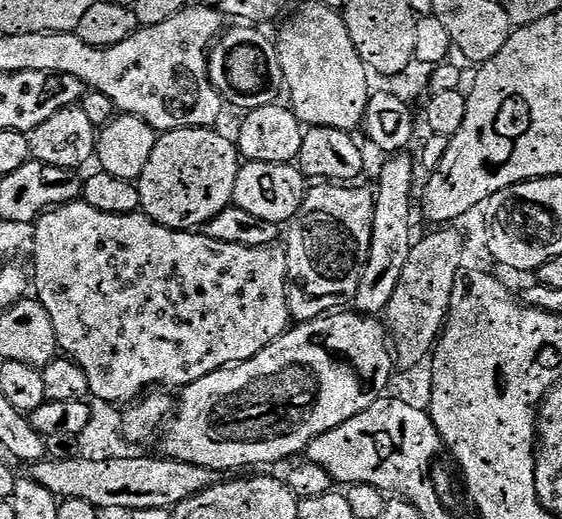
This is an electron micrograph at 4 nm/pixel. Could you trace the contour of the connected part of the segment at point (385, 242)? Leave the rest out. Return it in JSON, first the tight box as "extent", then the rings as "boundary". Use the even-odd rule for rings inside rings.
{"extent":[352,151,414,316],"boundary":[[[403,151],[389,156],[380,171],[380,185],[376,187],[374,201],[372,247],[369,248],[368,263],[365,264],[357,295],[352,302],[355,310],[363,316],[379,316],[385,312],[411,253],[414,234],[412,235],[410,193],[414,165],[410,155]]]}

